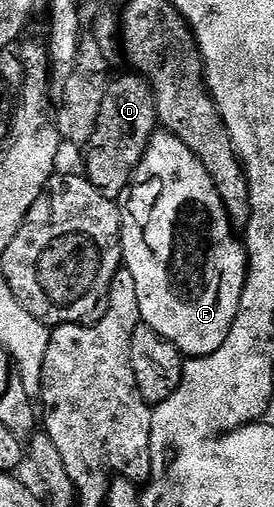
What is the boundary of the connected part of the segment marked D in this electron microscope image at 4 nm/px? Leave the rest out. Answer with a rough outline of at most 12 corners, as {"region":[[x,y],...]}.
{"region":[[144,77],[110,80],[83,176],[114,199],[159,129]]}

